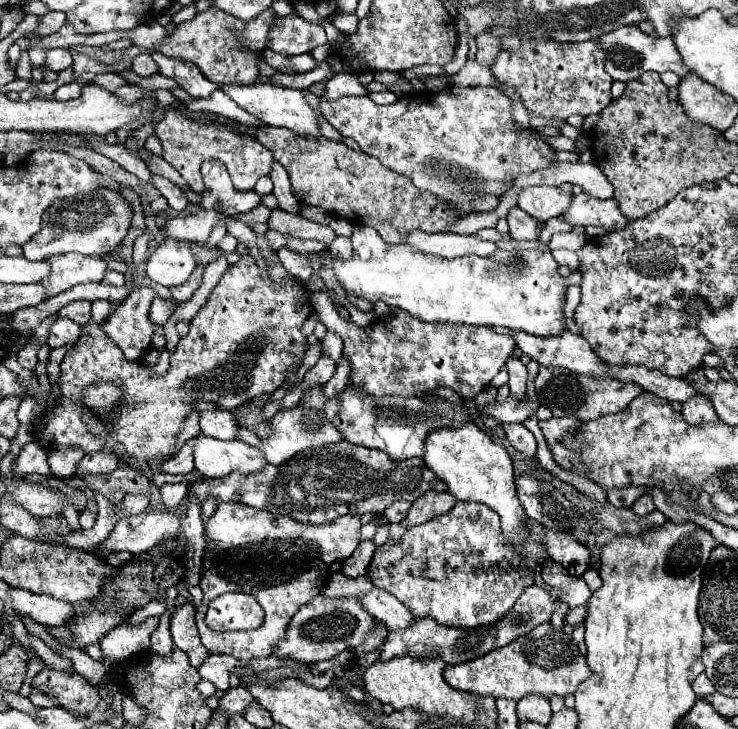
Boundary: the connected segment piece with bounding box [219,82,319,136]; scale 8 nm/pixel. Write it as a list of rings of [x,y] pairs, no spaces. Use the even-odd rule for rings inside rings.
[[[221,84],[219,86],[235,104],[239,104],[243,110],[247,110],[249,114],[257,116],[263,124],[267,126],[283,126],[289,128],[293,132],[299,134],[319,134],[319,116],[317,112],[305,102],[303,92],[301,90],[293,90],[293,88],[283,88],[283,86],[275,86],[275,84]]]

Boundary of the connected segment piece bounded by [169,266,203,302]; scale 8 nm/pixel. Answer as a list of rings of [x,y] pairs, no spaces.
[[[197,266],[197,268],[193,270],[191,278],[189,278],[185,284],[169,288],[169,290],[171,290],[171,296],[173,296],[177,302],[187,302],[187,300],[193,296],[193,292],[199,288],[199,284],[201,284],[201,274],[203,274],[203,266]]]

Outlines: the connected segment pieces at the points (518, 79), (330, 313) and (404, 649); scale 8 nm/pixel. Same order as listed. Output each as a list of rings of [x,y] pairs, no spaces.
[[[527,38],[517,52],[501,50],[491,64],[499,84],[515,90],[529,114],[567,120],[571,114],[589,116],[611,102],[611,76],[605,72],[605,52],[595,42],[555,42]]]
[[[313,292],[309,302],[327,330],[341,336],[345,344],[343,354],[351,362],[349,382],[373,396],[417,396],[417,392],[435,390],[439,386],[455,390],[461,398],[477,396],[499,374],[515,348],[511,336],[497,334],[487,326],[427,324],[409,316],[409,312],[395,312],[389,318],[359,328],[337,314],[339,310],[333,306],[327,292]]]
[[[533,584],[533,586],[525,588],[525,592],[515,602],[515,608],[511,608],[511,612],[503,620],[499,620],[499,624],[493,624],[491,628],[475,628],[475,630],[473,628],[471,630],[447,628],[447,626],[435,624],[435,620],[431,620],[431,618],[419,618],[419,620],[415,620],[415,624],[411,624],[403,632],[389,632],[389,636],[383,644],[383,650],[379,654],[379,660],[387,662],[397,656],[411,656],[413,660],[415,658],[429,658],[429,660],[441,658],[447,664],[463,664],[463,662],[469,662],[473,658],[479,658],[479,656],[491,652],[493,648],[507,646],[515,638],[531,632],[535,626],[549,622],[553,610],[555,610],[555,602],[549,596],[549,592],[545,588]]]

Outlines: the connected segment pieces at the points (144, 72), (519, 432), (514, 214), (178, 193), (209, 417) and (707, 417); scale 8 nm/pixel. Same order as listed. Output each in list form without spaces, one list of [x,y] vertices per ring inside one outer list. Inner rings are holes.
[[[141,54],[141,56],[137,56],[137,58],[133,60],[131,70],[133,70],[135,74],[139,74],[139,76],[149,78],[149,76],[157,74],[157,64],[153,62],[153,58],[151,58],[149,54]]]
[[[503,424],[503,430],[515,450],[523,452],[525,456],[535,456],[537,450],[535,436],[523,424]]]
[[[513,206],[507,214],[507,222],[509,222],[509,234],[515,240],[537,240],[539,238],[539,224],[533,216],[529,216],[527,212],[523,212],[521,208]]]
[[[153,176],[153,184],[155,184],[155,188],[167,198],[167,202],[169,202],[169,206],[173,208],[173,210],[185,210],[187,206],[189,206],[189,200],[187,200],[187,196],[183,194],[183,190],[179,188],[179,186],[175,186],[173,182],[169,182],[167,178],[163,178],[163,176]]]
[[[203,410],[199,416],[201,432],[205,436],[213,436],[219,440],[235,440],[237,438],[237,424],[227,410]]]
[[[697,394],[691,400],[685,400],[681,404],[681,414],[689,424],[703,424],[703,422],[717,420],[711,400],[707,400],[707,396],[703,396],[703,394]]]

